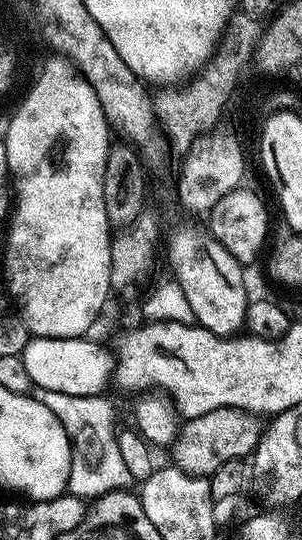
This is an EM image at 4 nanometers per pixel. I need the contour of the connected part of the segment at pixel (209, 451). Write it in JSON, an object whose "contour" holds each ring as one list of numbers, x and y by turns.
{"contour":[[217,408,196,418,188,418,178,427,175,438,169,445,170,461,187,474,209,476,221,464,237,462,254,455,265,426,260,415,237,408]]}

